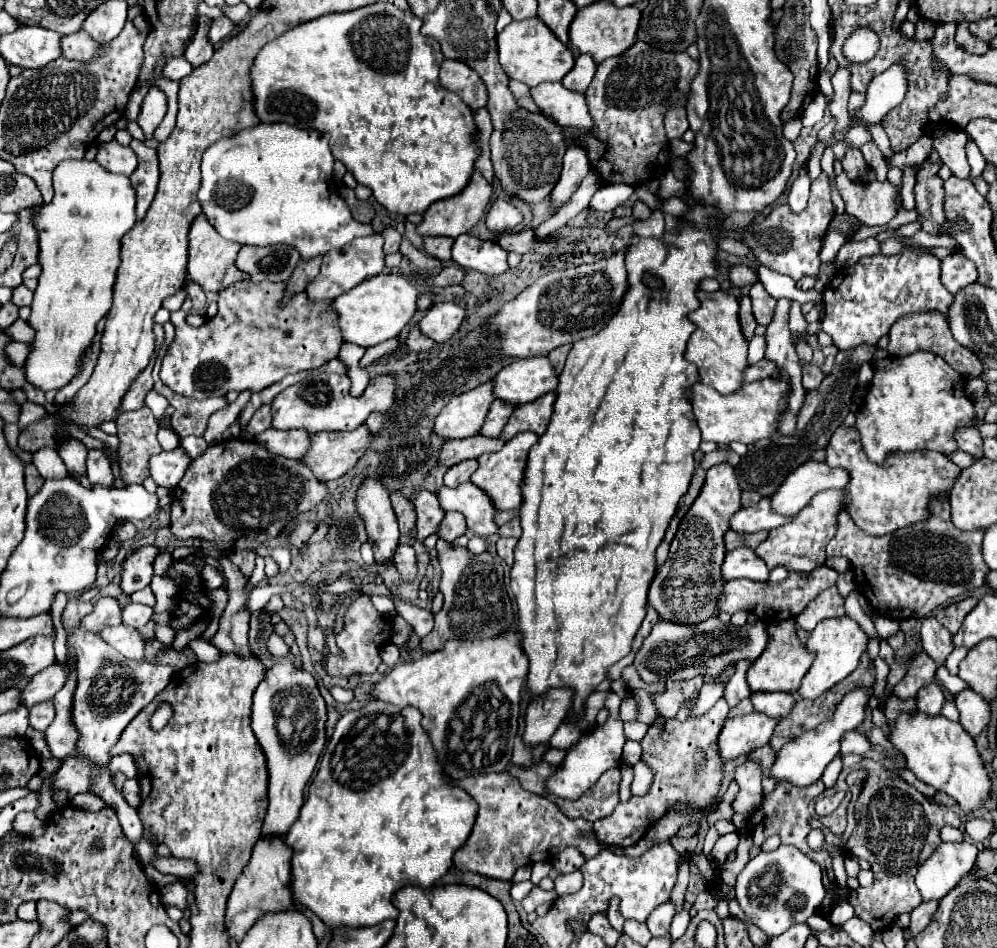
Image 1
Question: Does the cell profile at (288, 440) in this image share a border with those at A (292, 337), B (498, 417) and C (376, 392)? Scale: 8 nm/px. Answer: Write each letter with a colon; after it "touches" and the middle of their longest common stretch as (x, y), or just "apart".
A: apart
B: apart
C: touches (292, 429)

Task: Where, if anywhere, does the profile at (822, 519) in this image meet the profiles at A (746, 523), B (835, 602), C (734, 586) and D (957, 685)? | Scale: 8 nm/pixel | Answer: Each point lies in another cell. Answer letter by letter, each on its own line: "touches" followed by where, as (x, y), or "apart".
A: touches (781, 525)
B: apart
C: touches (806, 572)
D: apart

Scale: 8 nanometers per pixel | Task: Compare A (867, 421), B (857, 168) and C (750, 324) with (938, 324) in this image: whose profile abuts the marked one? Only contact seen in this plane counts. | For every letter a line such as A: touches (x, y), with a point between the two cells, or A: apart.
A: touches (937, 355)
B: apart
C: apart

